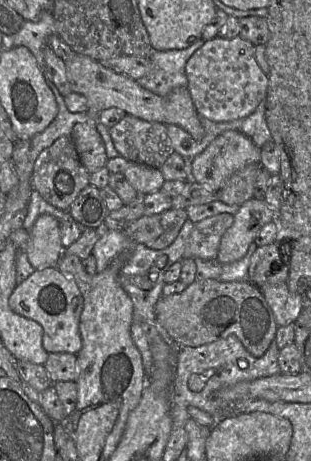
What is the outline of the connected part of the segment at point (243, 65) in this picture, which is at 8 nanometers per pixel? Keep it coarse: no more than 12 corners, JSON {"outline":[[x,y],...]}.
{"outline":[[241,36],[186,62],[199,117],[228,122],[265,99],[268,75]]}

